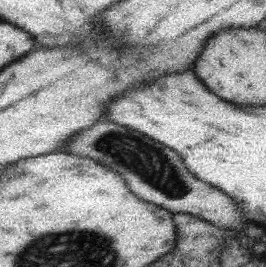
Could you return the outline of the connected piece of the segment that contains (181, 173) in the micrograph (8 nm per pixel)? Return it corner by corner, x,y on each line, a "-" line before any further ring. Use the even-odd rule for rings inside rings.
99,119
93,127
74,135
60,151
77,157
86,157
109,167
111,171
119,173
125,179
129,191
135,193
141,201
158,205
172,214
191,214
237,235
243,233
242,225
249,222
228,195
208,183
199,181
185,169
177,153
137,131
125,129
123,125
113,125
111,121

